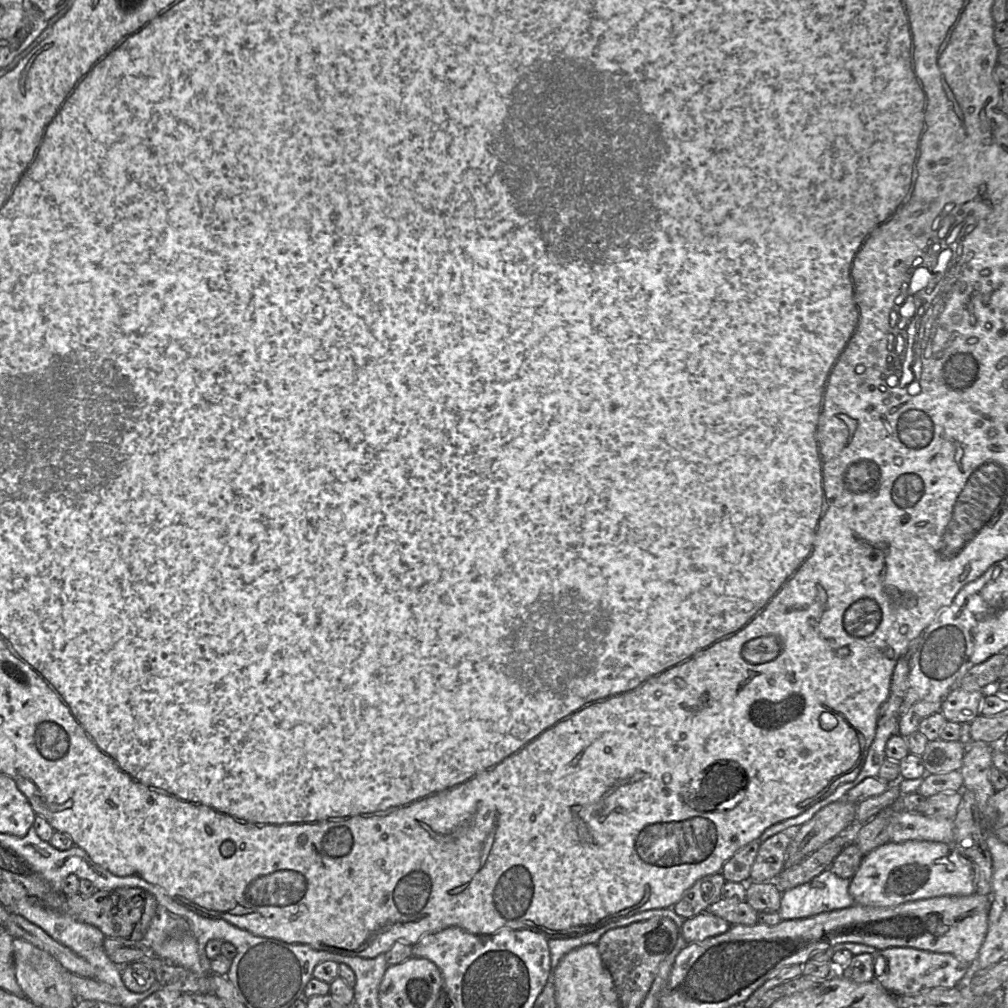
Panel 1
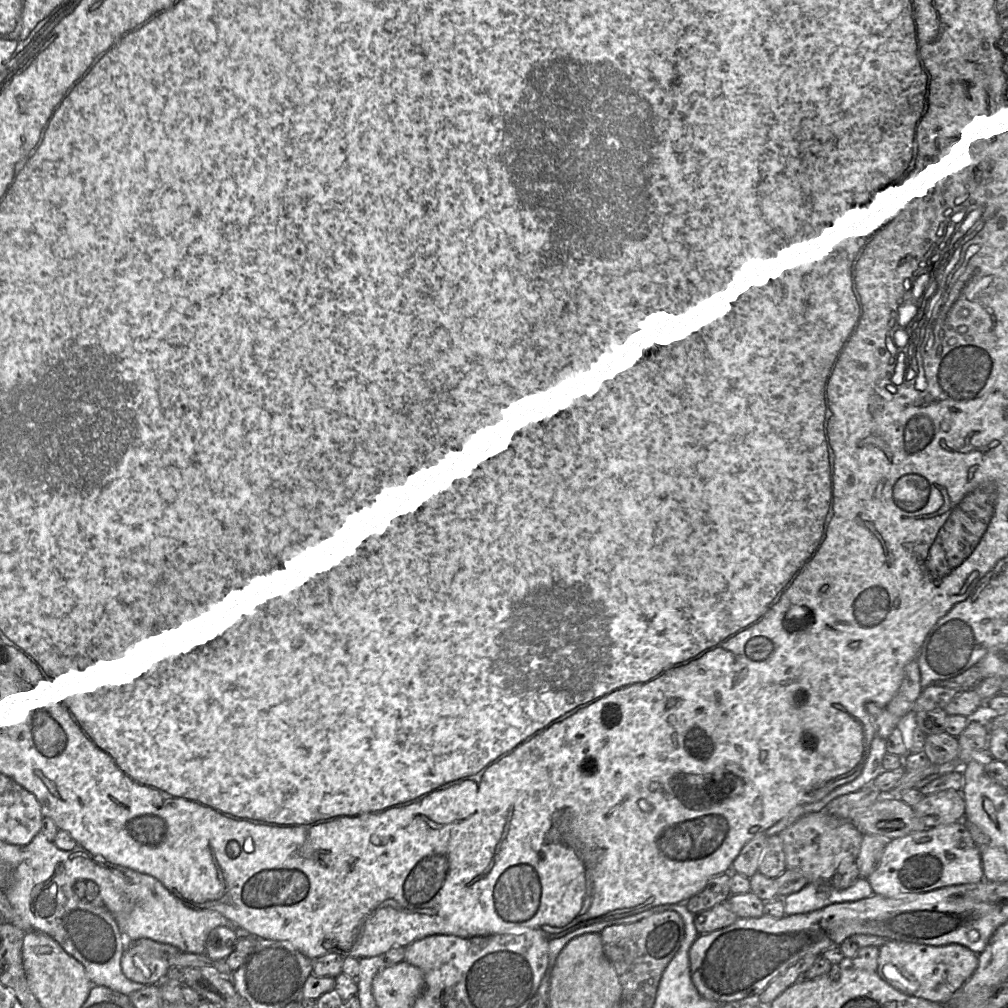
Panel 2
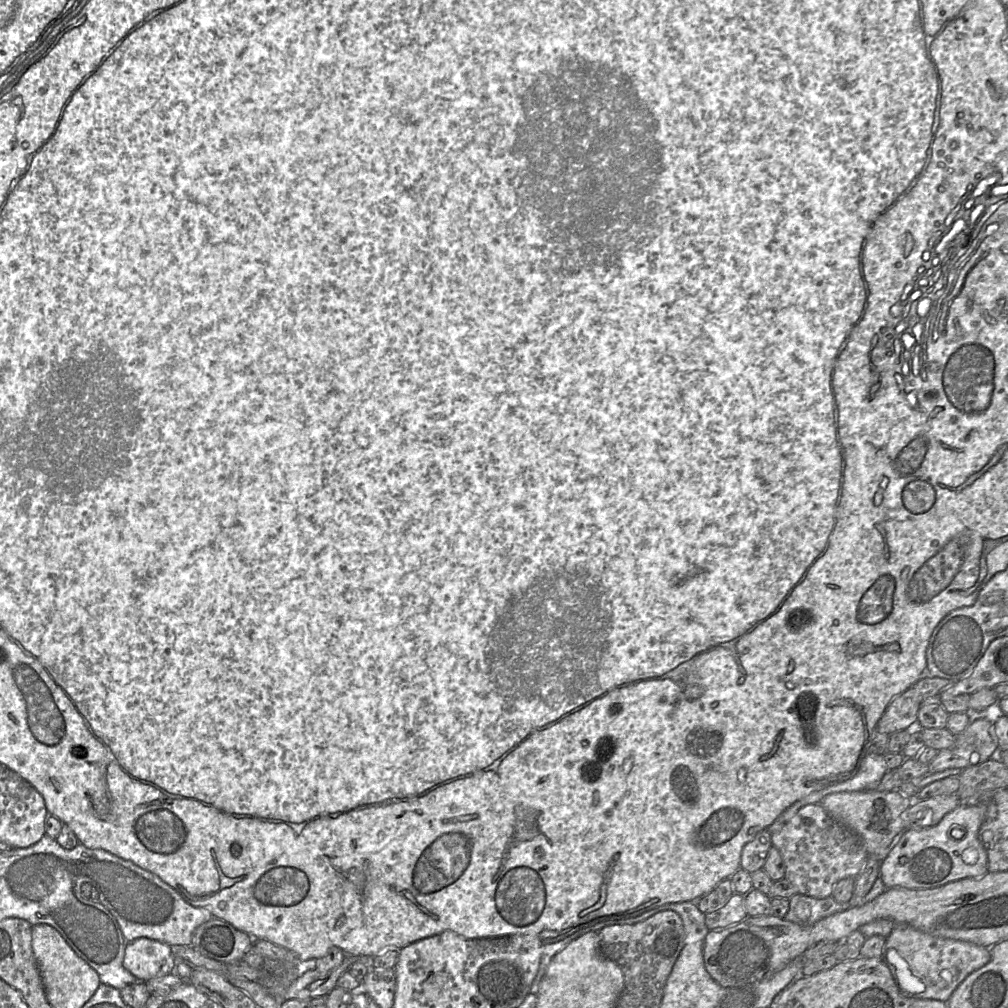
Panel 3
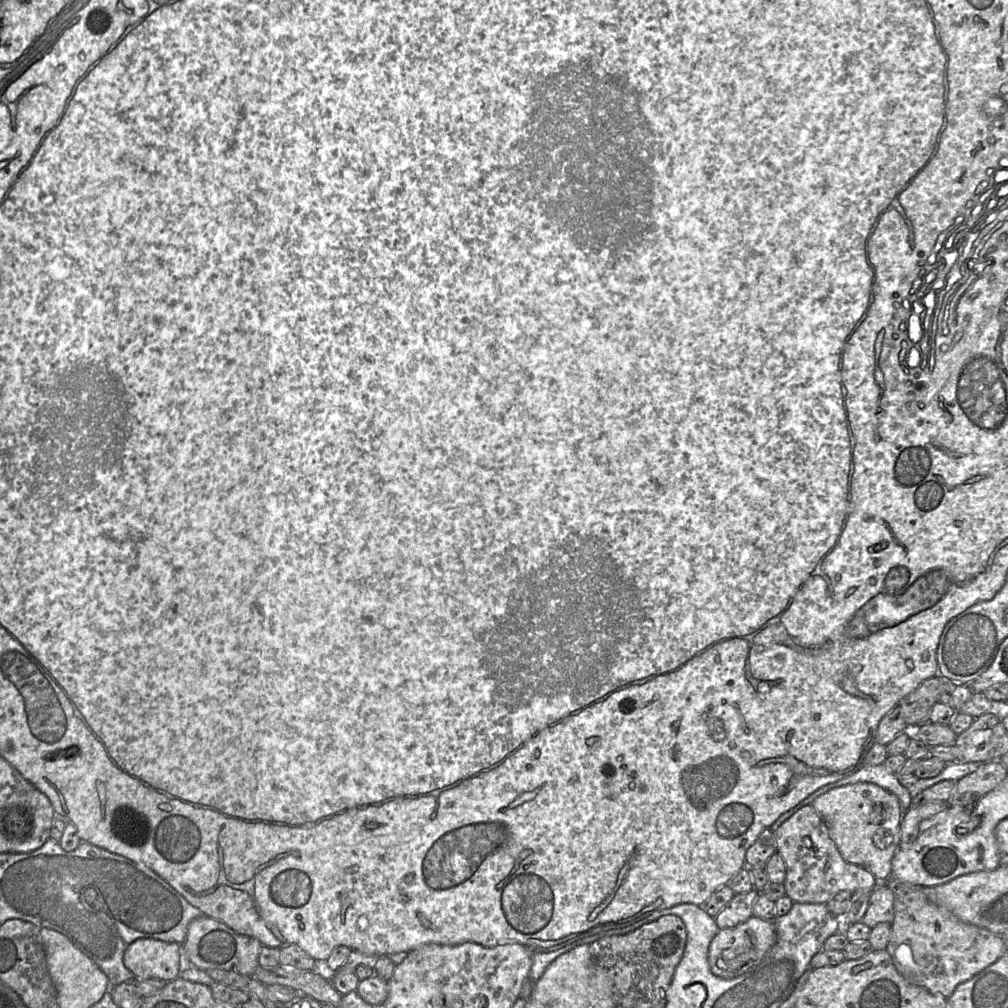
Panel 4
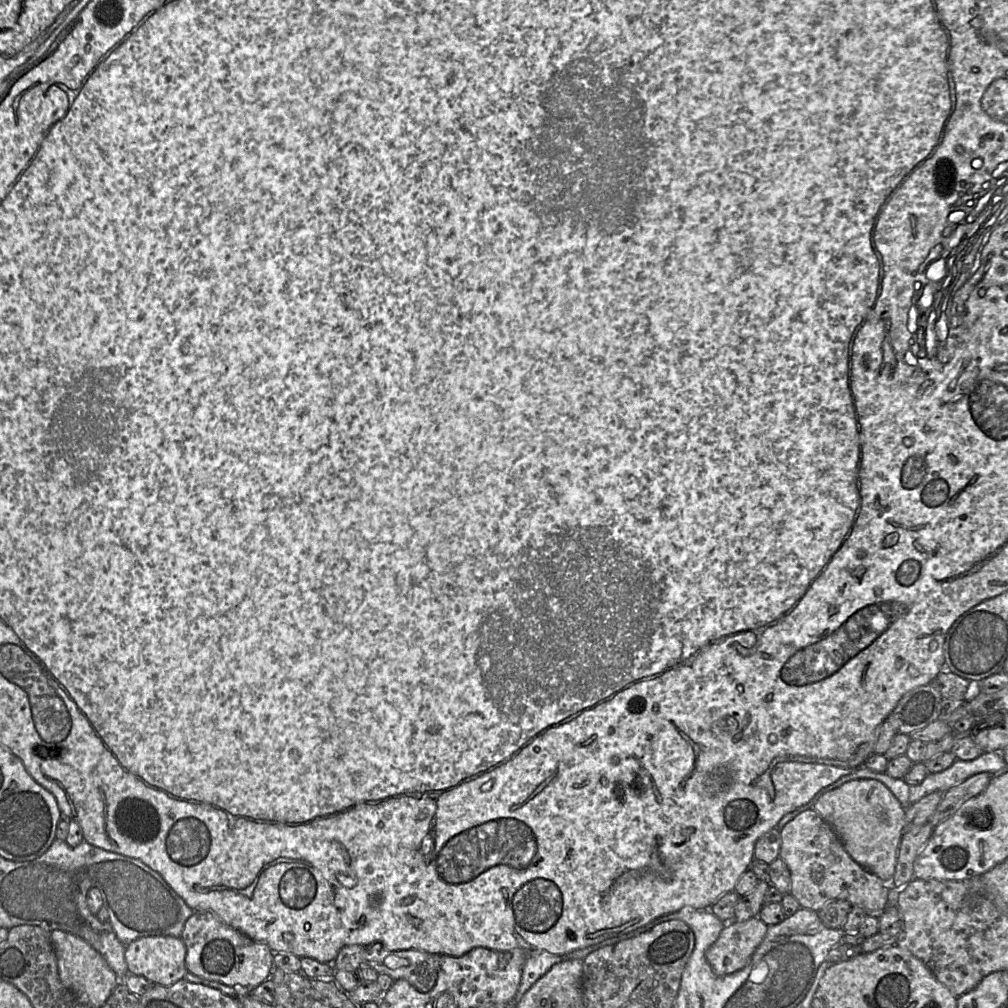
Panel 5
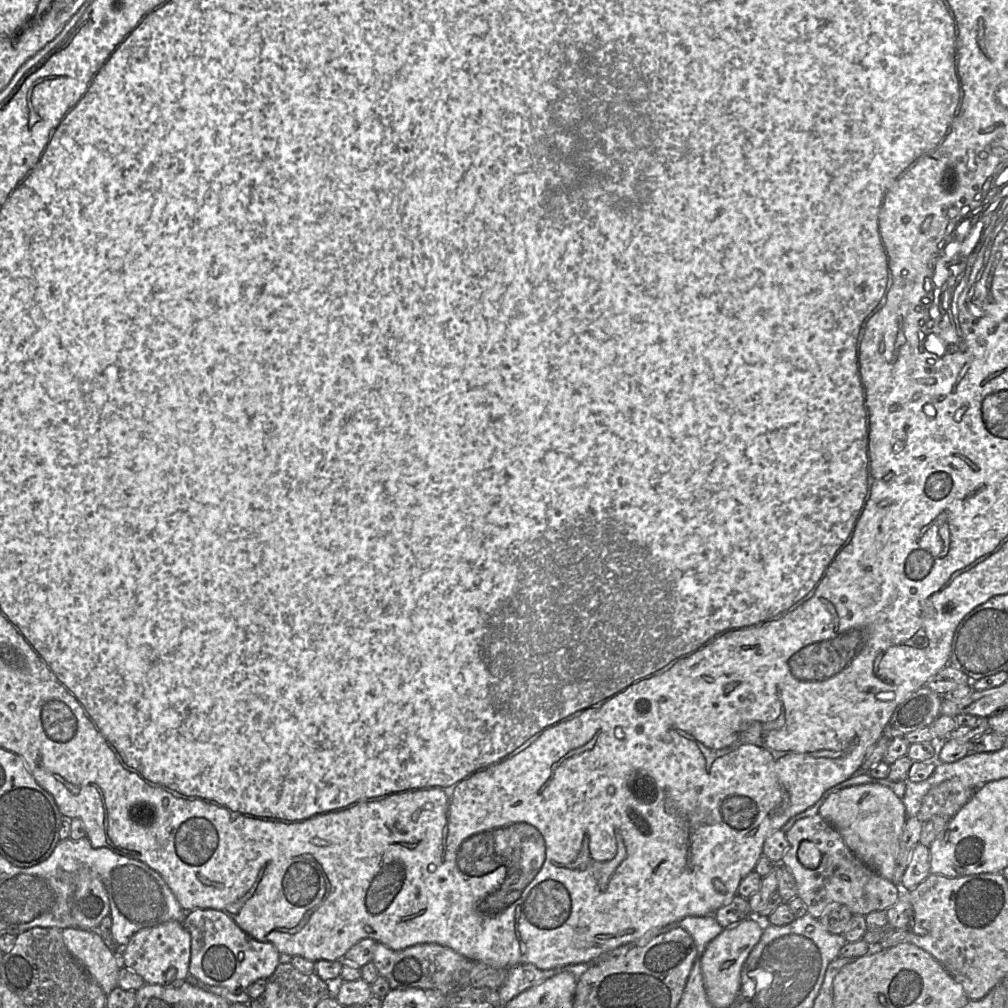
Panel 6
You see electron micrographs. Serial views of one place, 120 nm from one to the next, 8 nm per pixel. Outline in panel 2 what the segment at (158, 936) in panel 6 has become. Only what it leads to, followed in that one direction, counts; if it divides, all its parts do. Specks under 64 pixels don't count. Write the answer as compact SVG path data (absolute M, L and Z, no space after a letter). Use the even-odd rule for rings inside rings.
M126 948L121 957L121 970L132 982L143 985L154 985L166 979L170 966L167 959L163 957L155 957L152 953L131 953Z

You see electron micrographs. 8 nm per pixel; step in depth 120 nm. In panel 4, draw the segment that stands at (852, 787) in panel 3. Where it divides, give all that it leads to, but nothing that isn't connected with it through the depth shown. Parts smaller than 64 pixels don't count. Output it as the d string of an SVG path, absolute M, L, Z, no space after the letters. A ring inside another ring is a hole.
M864 764L857 771L844 777L843 779L817 789L815 792L801 801L797 806L781 814L774 821L774 823L769 826L769 829L772 830L772 832L776 831L781 826L781 824L785 822L789 817L791 817L797 810L804 806L811 805L813 801L823 793L837 787L859 782L873 783L893 793L898 797L900 805L904 811L911 807L912 797L910 795L909 789L900 784L896 774L889 771L883 764Z

